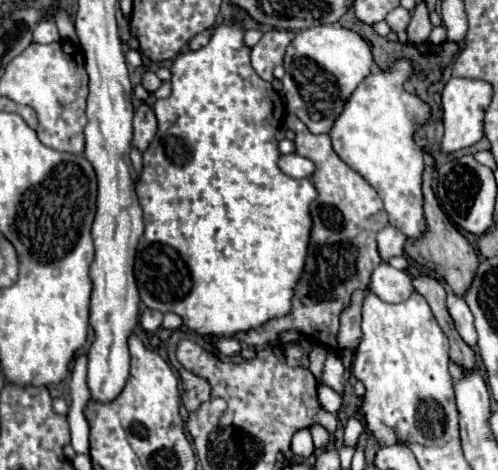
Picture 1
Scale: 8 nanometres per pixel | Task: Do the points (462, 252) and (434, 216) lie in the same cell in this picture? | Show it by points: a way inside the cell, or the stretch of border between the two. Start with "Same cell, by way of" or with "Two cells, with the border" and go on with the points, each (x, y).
Same cell, by way of (440, 238)

